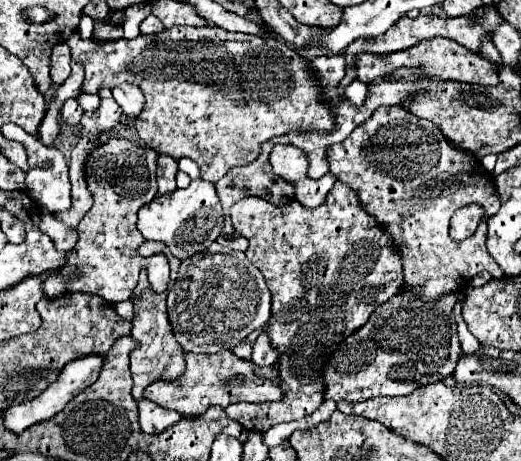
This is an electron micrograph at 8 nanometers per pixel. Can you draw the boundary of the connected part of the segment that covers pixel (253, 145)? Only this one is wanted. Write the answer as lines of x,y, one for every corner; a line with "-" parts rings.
172,26
172,28
164,28
158,34
140,34
132,40
114,40
114,42
104,42
100,44
100,40
94,38
80,38
80,32
74,32
66,44
72,50
72,58
82,64
84,68
84,84
82,84
82,92
86,94
98,94
100,88
116,88
116,82
130,82
142,88
145,96
144,110
140,116
134,119
134,124
138,132
138,136
152,146
158,154
168,154
176,160
180,158
192,158
198,166
200,166
200,178
208,180
208,182
218,182
230,168
234,166
244,166
256,160
256,156
260,154
260,146
274,138
274,136
282,136
288,132
330,132
336,124
336,116
334,116
334,104
324,100
324,86
322,80
316,72
312,72
310,60
302,58
290,44
274,38
274,36
250,36
250,34
238,34
238,32
224,32
222,28
192,28
192,26

